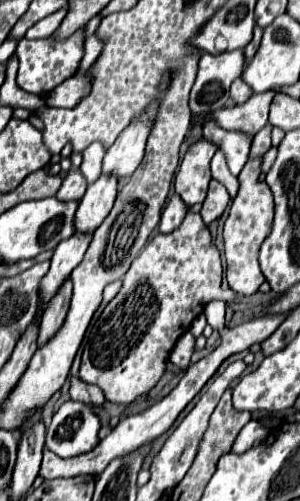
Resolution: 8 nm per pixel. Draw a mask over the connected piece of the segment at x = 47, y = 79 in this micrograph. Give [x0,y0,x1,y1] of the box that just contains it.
[16,27,84,95]

